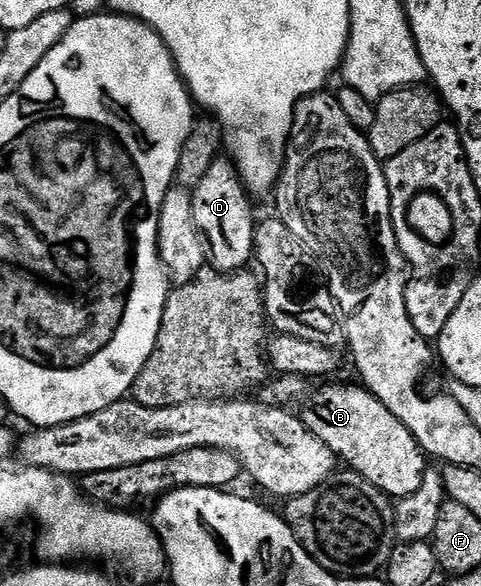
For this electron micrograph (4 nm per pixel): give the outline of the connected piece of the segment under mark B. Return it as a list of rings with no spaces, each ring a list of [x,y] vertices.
[[[331,383],[313,395],[311,392],[299,408],[298,414],[306,429],[326,444],[341,464],[366,477],[370,485],[393,500],[399,501],[410,493],[418,493],[426,470],[426,456],[414,433],[410,433],[410,429],[406,429],[406,425],[402,425],[402,421],[398,421],[382,401],[378,401],[378,397],[371,395],[367,387]]]

